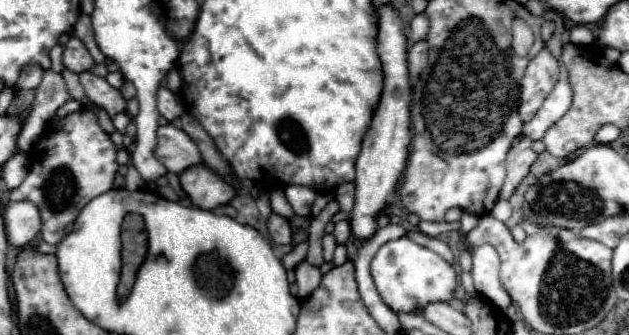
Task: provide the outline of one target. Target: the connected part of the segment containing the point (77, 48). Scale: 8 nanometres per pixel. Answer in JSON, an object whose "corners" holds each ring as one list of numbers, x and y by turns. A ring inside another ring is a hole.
{"corners":[[72,36,66,44,66,50,64,50,64,66,76,74,80,72,86,72,86,70,92,70,94,68,94,58,90,56,90,52,86,50,84,42,78,40,76,36]]}

